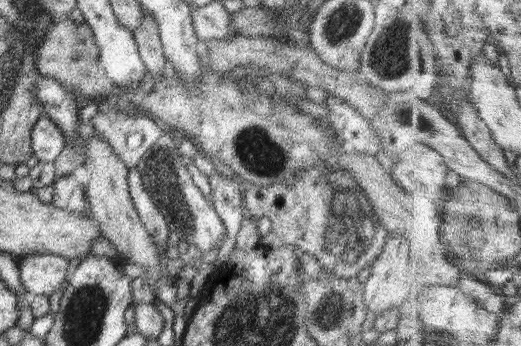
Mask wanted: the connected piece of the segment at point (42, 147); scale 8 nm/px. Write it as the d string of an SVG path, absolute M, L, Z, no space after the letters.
M45 114L37 119L32 128L31 140L38 162L54 162L66 143L62 130Z

